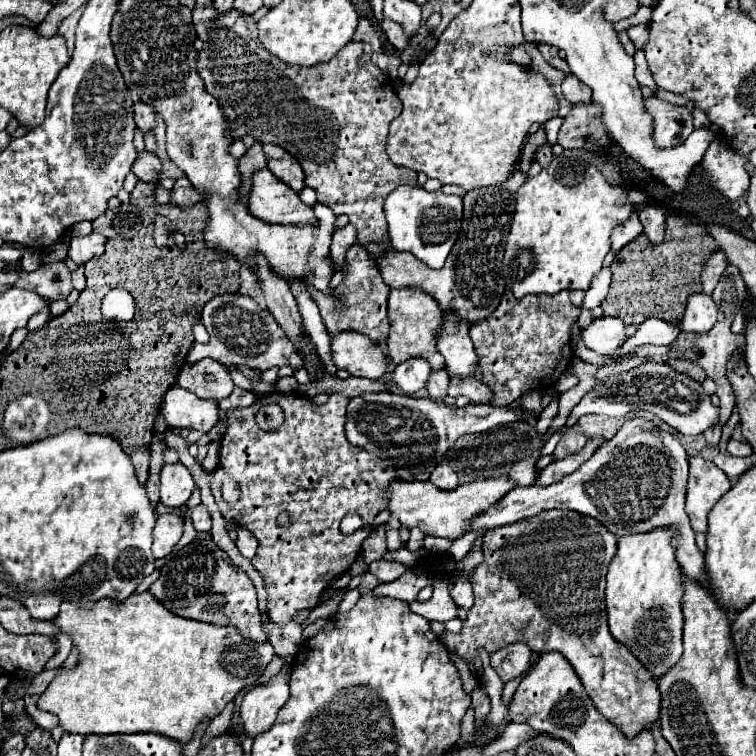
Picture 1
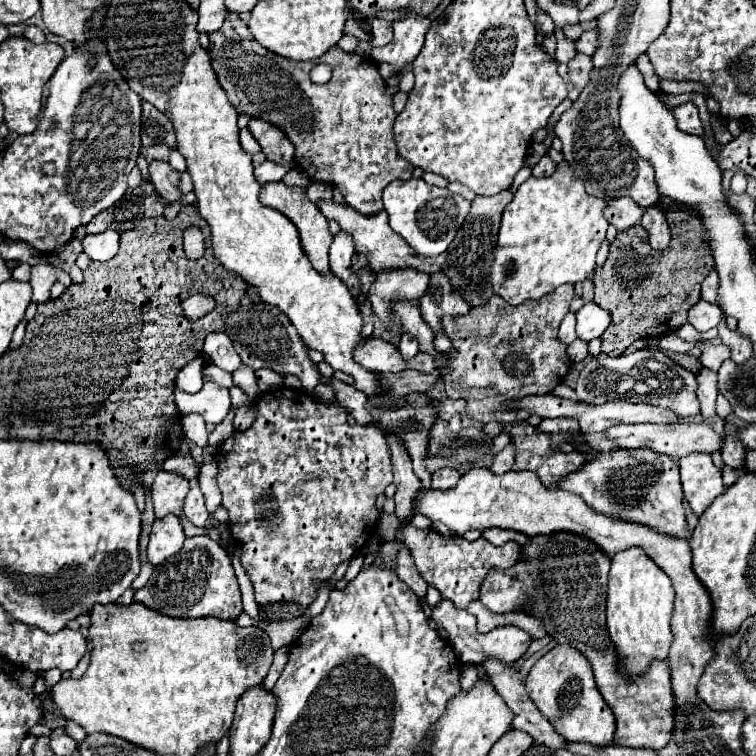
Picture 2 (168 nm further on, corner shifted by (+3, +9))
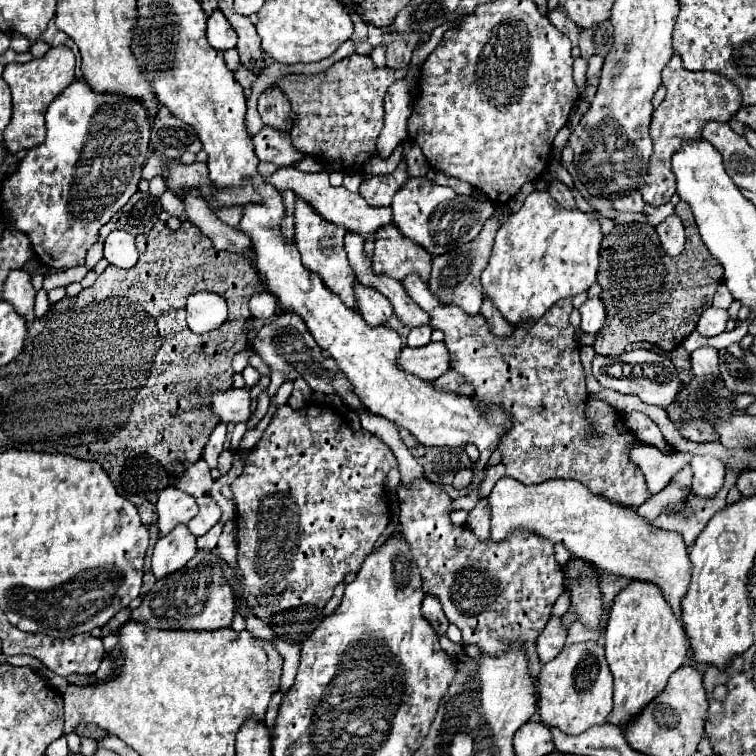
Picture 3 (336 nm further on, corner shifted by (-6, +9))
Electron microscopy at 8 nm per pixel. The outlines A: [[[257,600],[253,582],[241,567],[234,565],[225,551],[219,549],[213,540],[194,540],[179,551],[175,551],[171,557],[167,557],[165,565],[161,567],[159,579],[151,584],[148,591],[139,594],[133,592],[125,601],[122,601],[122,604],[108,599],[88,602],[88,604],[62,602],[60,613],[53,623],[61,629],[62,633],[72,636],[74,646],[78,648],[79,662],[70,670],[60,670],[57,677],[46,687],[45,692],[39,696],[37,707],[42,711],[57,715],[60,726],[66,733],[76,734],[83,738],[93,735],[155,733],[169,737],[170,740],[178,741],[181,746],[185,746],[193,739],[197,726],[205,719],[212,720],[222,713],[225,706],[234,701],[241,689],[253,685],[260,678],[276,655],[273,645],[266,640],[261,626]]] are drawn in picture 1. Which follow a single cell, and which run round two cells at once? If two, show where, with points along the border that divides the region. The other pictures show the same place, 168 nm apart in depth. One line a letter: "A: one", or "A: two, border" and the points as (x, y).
A: two, border (148, 590), (175, 615), (203, 622), (232, 624), (246, 637), (257, 642), (265, 639)

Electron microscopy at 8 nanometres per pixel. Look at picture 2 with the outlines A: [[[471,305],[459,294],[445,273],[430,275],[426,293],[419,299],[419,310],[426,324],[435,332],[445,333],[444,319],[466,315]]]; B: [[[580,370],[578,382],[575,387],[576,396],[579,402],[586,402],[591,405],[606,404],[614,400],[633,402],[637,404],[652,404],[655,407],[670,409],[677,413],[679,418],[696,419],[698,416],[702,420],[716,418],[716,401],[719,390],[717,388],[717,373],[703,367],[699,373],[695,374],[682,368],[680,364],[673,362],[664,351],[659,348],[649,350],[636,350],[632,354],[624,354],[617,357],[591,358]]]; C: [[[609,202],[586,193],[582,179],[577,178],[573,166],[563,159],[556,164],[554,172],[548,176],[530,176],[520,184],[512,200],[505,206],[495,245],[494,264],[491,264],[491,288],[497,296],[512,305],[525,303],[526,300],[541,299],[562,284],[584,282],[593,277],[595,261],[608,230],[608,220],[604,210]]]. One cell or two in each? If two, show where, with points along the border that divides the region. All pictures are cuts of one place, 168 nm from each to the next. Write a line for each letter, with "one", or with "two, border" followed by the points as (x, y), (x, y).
A: one
B: two, border (696, 374), (694, 376), (697, 383), (695, 394), (698, 400), (699, 415)
C: one

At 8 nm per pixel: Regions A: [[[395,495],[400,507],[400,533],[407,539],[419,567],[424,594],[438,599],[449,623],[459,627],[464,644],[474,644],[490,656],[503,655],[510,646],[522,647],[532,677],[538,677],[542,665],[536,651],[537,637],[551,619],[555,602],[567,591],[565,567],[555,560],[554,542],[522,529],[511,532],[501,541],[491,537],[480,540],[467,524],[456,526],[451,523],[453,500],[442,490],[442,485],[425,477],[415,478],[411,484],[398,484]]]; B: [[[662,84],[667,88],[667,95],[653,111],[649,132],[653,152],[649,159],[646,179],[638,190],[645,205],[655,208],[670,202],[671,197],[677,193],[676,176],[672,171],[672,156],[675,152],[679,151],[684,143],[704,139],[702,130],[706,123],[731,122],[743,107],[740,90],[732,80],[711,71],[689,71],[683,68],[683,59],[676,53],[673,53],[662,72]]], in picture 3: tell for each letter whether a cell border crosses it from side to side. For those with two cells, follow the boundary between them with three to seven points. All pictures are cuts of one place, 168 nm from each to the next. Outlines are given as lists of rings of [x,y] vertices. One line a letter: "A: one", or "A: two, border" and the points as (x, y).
A: one
B: one

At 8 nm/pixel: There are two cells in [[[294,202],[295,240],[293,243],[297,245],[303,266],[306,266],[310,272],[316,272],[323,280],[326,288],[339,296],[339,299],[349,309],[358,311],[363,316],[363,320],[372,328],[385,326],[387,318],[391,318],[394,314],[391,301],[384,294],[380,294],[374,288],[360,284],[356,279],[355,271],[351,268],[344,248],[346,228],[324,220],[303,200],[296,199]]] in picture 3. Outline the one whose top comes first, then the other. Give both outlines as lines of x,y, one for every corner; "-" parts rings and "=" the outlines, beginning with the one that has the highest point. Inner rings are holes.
296,199
294,202
295,240
293,243
297,245
297,251
303,266
306,266
310,272
316,272
321,277
321,280
323,280
326,288
333,292
333,294
336,294
336,296
339,296
339,299
349,309
358,311
355,295
355,282
357,279
344,248
346,228
324,220
322,216
317,215
317,212
313,211
303,200
=
356,280
355,295
358,312
372,328
385,326
387,318
393,316
394,309
391,301
374,288
368,288

